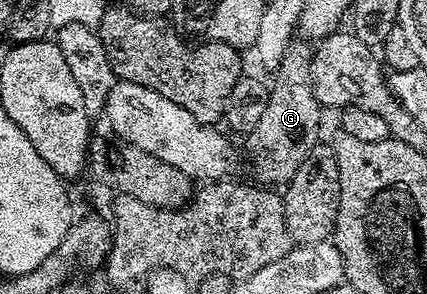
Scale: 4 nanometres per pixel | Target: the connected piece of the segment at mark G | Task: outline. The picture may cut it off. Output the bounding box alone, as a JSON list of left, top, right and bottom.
[246,38,321,186]

